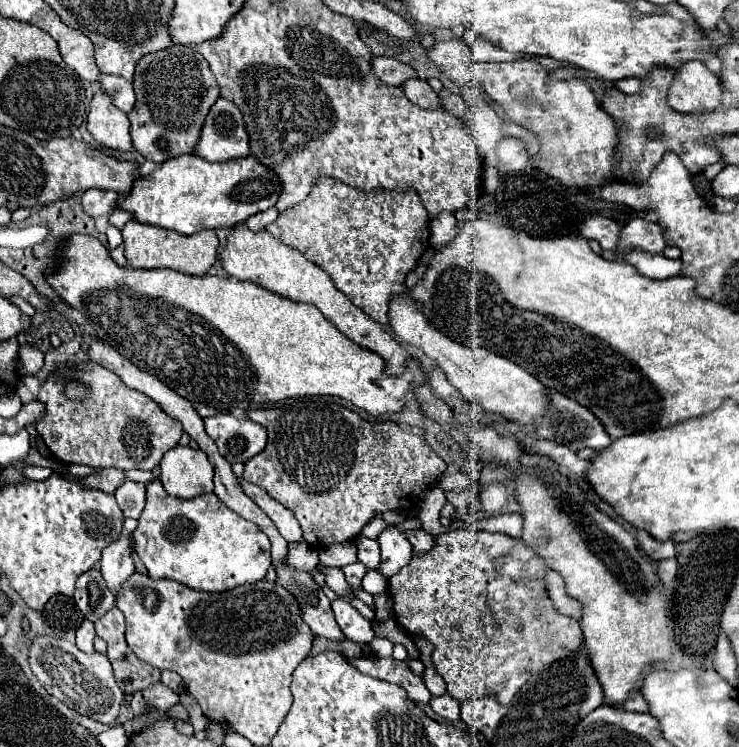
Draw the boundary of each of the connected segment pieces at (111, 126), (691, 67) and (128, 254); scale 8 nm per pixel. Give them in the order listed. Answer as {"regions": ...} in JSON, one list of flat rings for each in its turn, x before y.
{"regions":[[[97,90,91,100,89,116,87,116,87,130,93,138,113,150,131,150,131,136,129,136,129,118,121,110,113,106,113,100,105,90]],[[689,60,677,68,667,102,683,114,709,112,721,102,719,78,711,74,701,60]],[[131,220,123,228,123,244,127,264,133,268,171,268,177,272,185,272,191,276,205,276,207,270,217,260,219,240,215,230,201,230,193,236,183,236,179,232,167,228,155,228,151,224,141,224]]]}

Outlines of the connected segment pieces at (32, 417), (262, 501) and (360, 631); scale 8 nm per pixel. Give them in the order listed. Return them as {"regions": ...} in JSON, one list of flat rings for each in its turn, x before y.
{"regions":[[[35,400,35,402,23,404,23,410,17,416,23,418,23,428,31,428,31,426,37,426,41,422,43,414,45,414,45,404]],[[241,480,241,488,273,520,273,524,279,528,281,536,287,542,301,542,301,526,299,526,295,514,289,508,285,508,283,504,273,500,265,490,261,490,255,484,249,484,249,482]],[[337,598,331,604,331,608,333,608,335,620,337,620,339,628,343,630,345,638,349,638,353,642,363,642,363,644,369,644,375,638,375,630,371,626,371,622,367,618,363,618,349,602]]]}

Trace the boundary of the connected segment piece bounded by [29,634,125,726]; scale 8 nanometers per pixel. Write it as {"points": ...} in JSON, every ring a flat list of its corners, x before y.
{"points":[[39,634,31,640,29,646,29,666,31,672,37,676,41,686,55,698,59,698,69,708,77,710,79,714,93,718,101,724,115,724,119,714,119,704,123,702,123,694,115,684,111,664,105,654,101,652,81,652,75,644,65,638,55,638,47,634]]}

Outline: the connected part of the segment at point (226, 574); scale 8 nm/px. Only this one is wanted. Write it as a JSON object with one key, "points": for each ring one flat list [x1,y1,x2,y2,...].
{"points":[[159,478,147,482,145,490,147,490,147,502,139,516,139,526,133,532,133,538,135,538,135,552,153,580,169,578,193,590,225,592,241,584,251,584,265,578,267,570,271,568,271,544,269,538,261,532,261,528,257,528,257,524,229,510,215,494,203,494,191,500,173,498,165,494]]}

